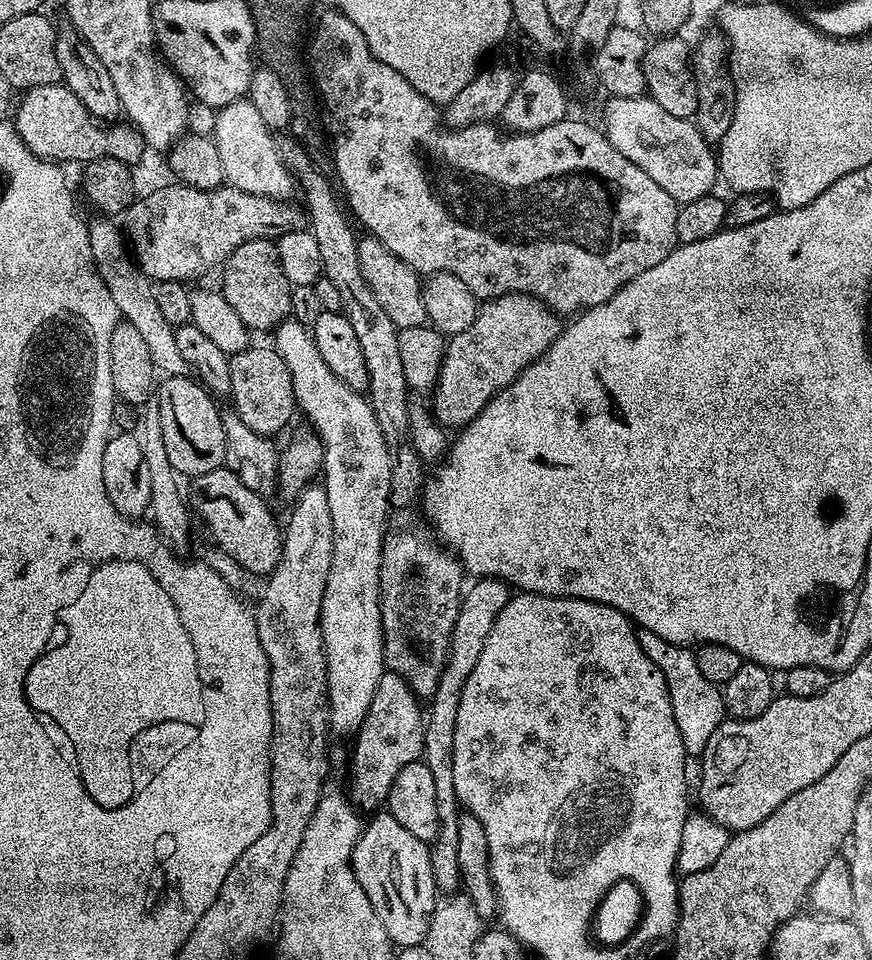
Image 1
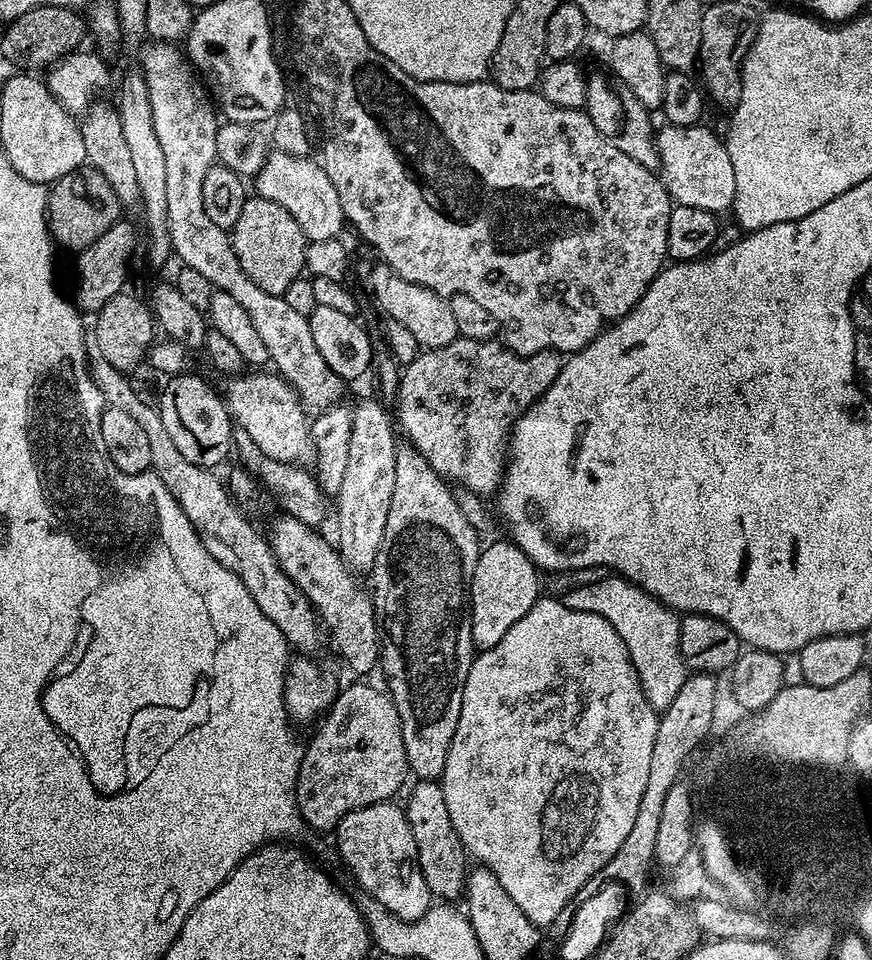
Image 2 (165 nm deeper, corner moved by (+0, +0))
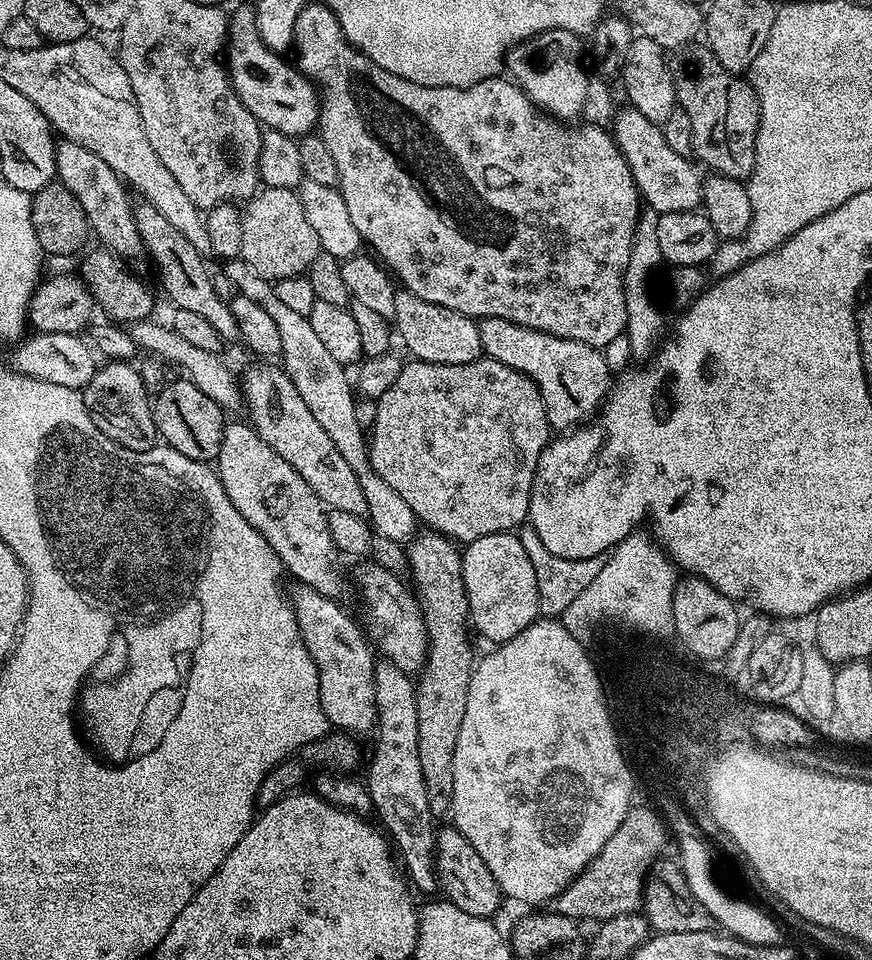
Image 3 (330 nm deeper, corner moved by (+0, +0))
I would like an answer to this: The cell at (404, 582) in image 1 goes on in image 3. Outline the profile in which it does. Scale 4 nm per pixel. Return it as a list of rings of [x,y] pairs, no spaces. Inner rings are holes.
[[[431,530],[412,536],[406,551],[408,572],[412,576],[410,584],[424,612],[428,631],[428,656],[415,681],[418,762],[422,762],[422,778],[426,782],[426,798],[430,801],[430,810],[433,816],[443,818],[452,810],[454,746],[458,742],[458,730],[462,730],[462,714],[466,714],[466,694],[474,667],[472,644],[468,641],[470,617],[466,586],[462,582],[462,552],[441,532]]]

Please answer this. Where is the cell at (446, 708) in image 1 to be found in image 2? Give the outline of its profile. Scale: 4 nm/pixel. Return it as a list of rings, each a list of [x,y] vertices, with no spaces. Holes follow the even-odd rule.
[[[493,539],[480,550],[478,566],[474,566],[472,579],[472,642],[477,649],[494,646],[526,615],[526,610],[541,599],[540,576],[536,563],[530,559],[511,539]],[[493,543],[493,544],[492,544]],[[540,575],[540,576],[539,576]]]

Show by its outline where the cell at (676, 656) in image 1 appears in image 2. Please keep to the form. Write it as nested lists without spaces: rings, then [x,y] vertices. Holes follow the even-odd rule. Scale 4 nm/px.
[[[615,574],[605,575],[604,579],[593,584],[570,588],[563,593],[562,599],[566,606],[570,606],[570,610],[598,614],[598,618],[606,618],[606,622],[618,630],[618,638],[626,642],[626,650],[652,708],[663,710],[670,706],[670,702],[674,702],[688,681],[690,669],[680,649],[681,617],[673,609],[667,608],[657,596]]]

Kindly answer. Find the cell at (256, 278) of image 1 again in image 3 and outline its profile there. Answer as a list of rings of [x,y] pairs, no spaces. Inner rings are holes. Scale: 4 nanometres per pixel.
[[[261,187],[243,209],[242,250],[239,259],[254,266],[262,278],[273,282],[303,276],[320,253],[318,234],[306,218],[299,195],[291,188]]]

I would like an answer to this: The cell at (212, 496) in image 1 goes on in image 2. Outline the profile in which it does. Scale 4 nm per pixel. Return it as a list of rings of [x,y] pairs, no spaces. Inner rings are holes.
[[[280,514],[280,517],[272,524],[272,536],[270,532],[270,545],[274,558],[282,570],[286,570],[286,576],[302,594],[311,602],[316,610],[317,617],[322,618],[323,627],[332,635],[332,644],[336,647],[338,655],[344,659],[344,664],[352,672],[368,672],[378,664],[380,655],[380,638],[376,627],[376,611],[372,605],[372,594],[367,587],[360,585],[361,577],[353,569],[345,564],[337,545],[332,544],[317,529],[312,528],[306,522],[298,522],[298,518],[287,514]]]

